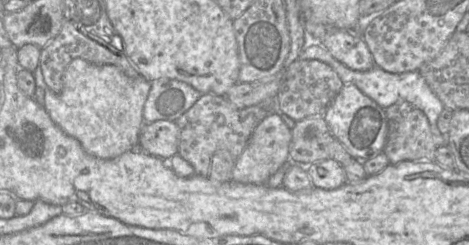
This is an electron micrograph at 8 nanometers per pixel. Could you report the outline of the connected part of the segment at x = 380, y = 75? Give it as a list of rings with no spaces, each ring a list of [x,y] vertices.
[[[305,31],[305,45],[304,49],[299,55],[302,60],[319,60],[328,64],[340,77],[344,84],[354,84],[366,96],[375,101],[383,109],[399,102],[406,101],[420,109],[427,116],[434,143],[437,147],[447,145],[447,137],[443,135],[437,125],[437,120],[440,113],[445,108],[440,99],[433,93],[425,79],[418,71],[404,72],[404,73],[390,73],[384,71],[378,66],[367,71],[352,70],[336,60],[330,52],[316,41],[307,41],[307,32]]]

